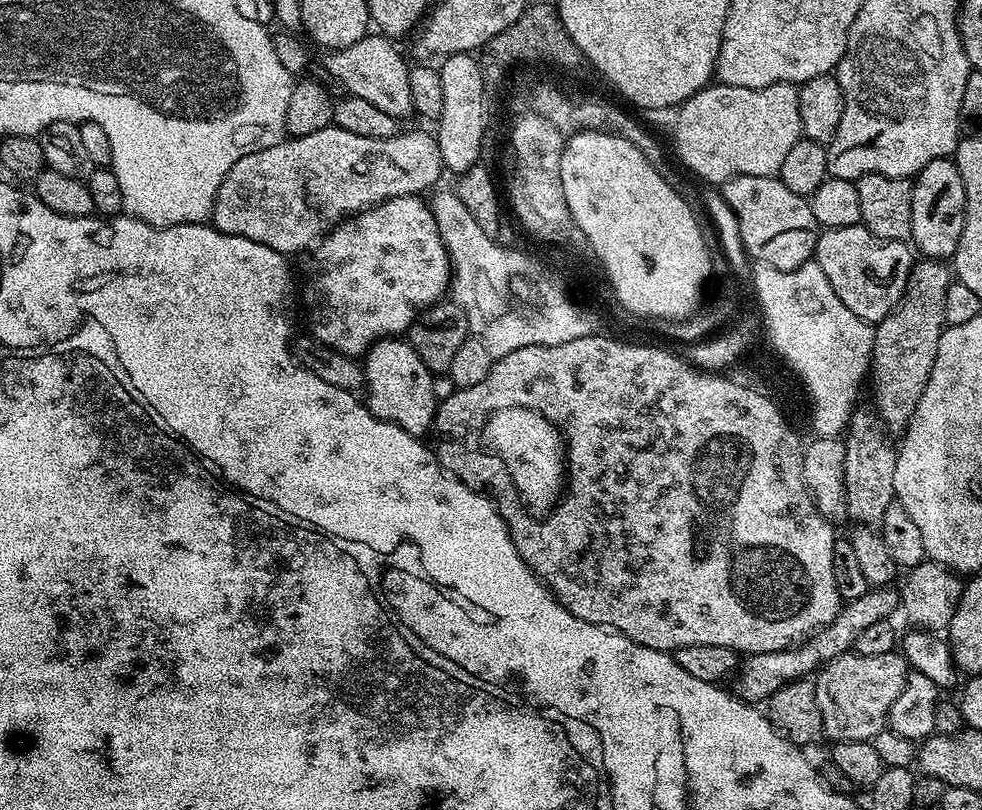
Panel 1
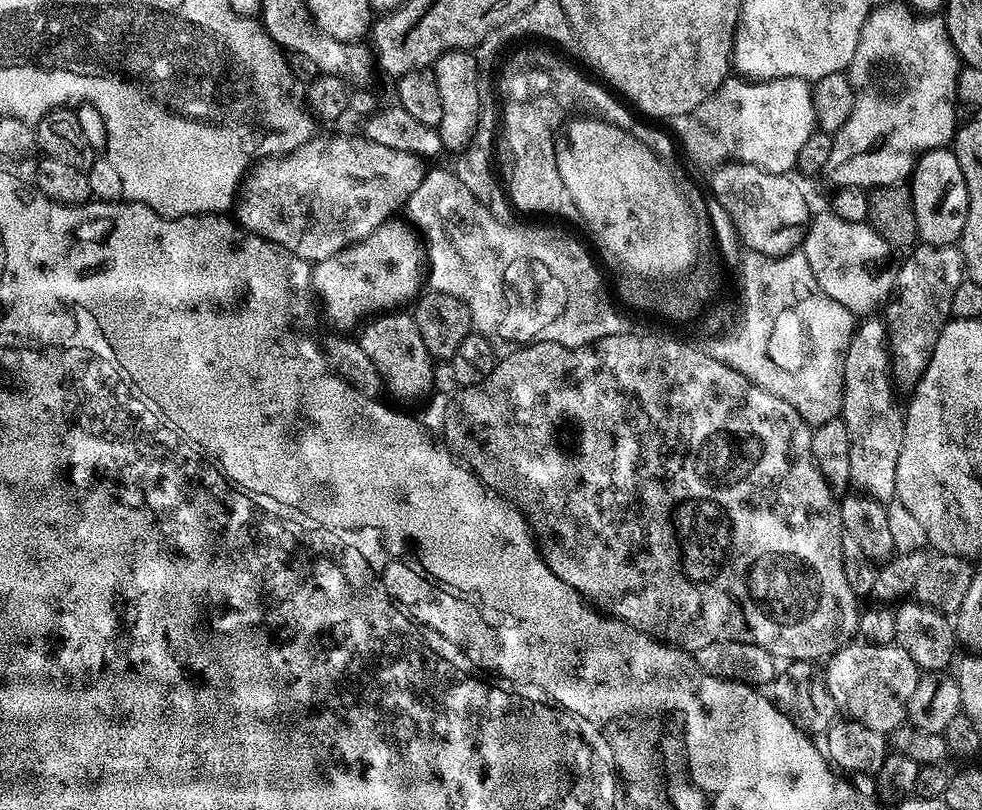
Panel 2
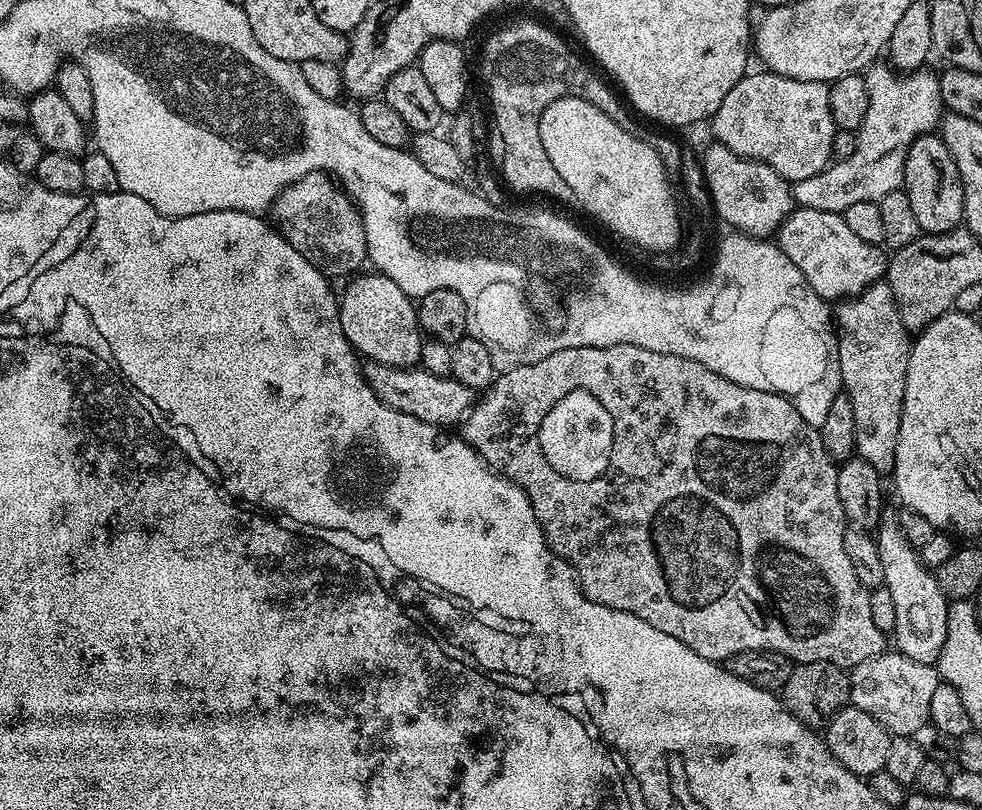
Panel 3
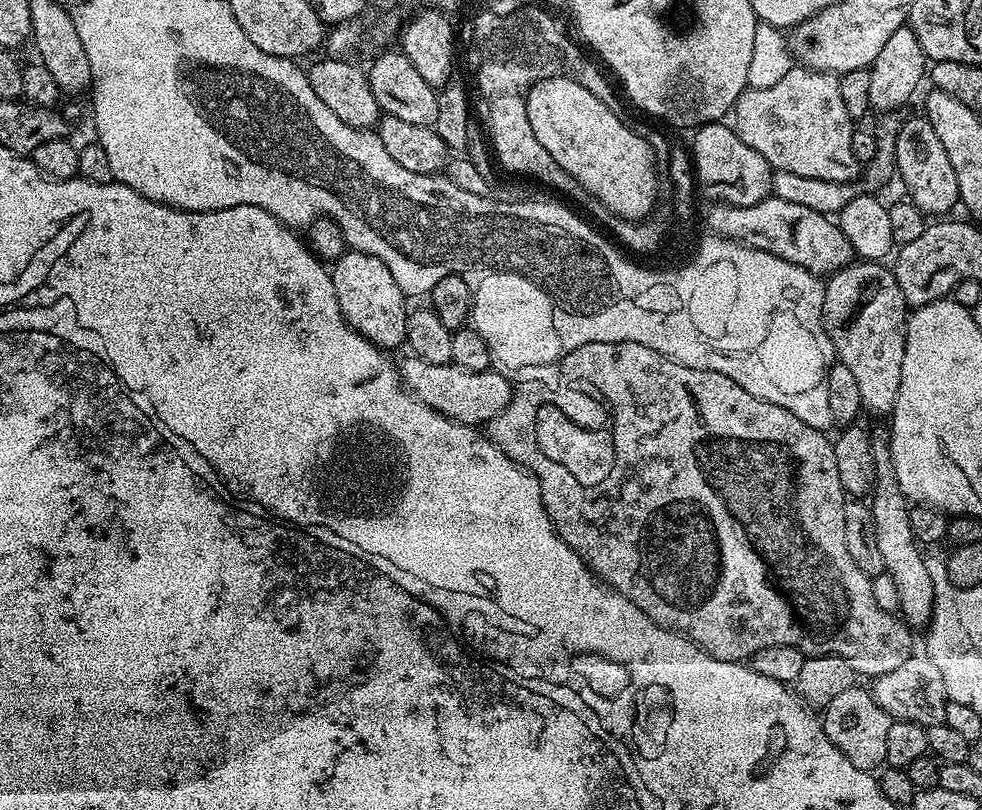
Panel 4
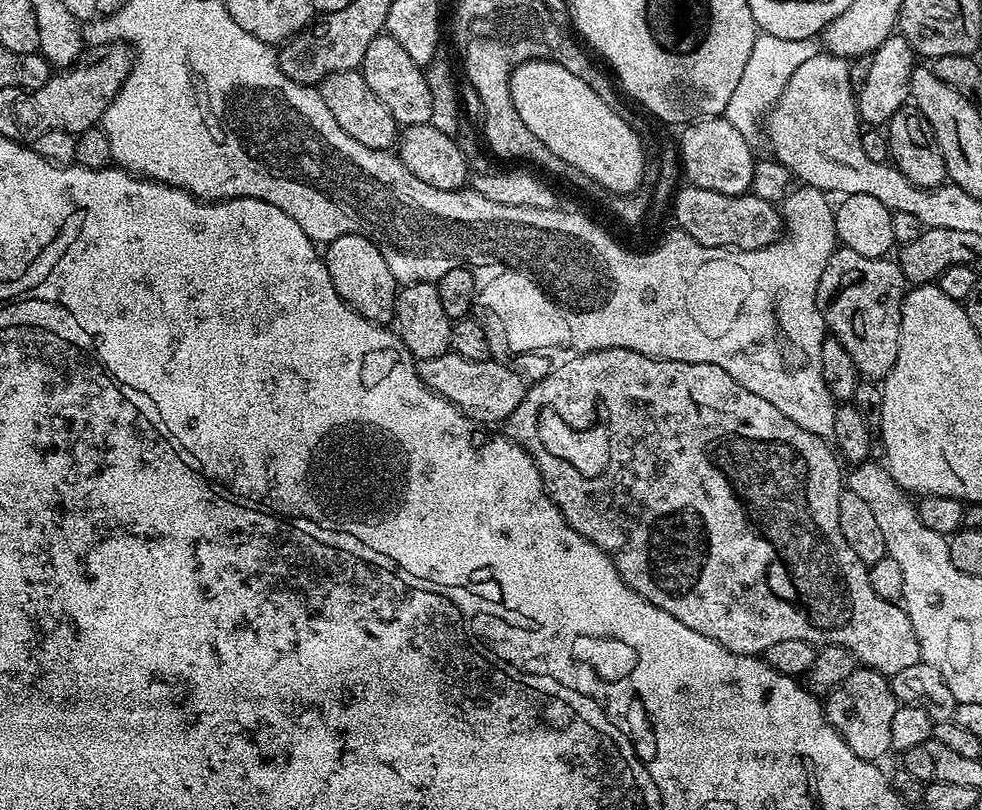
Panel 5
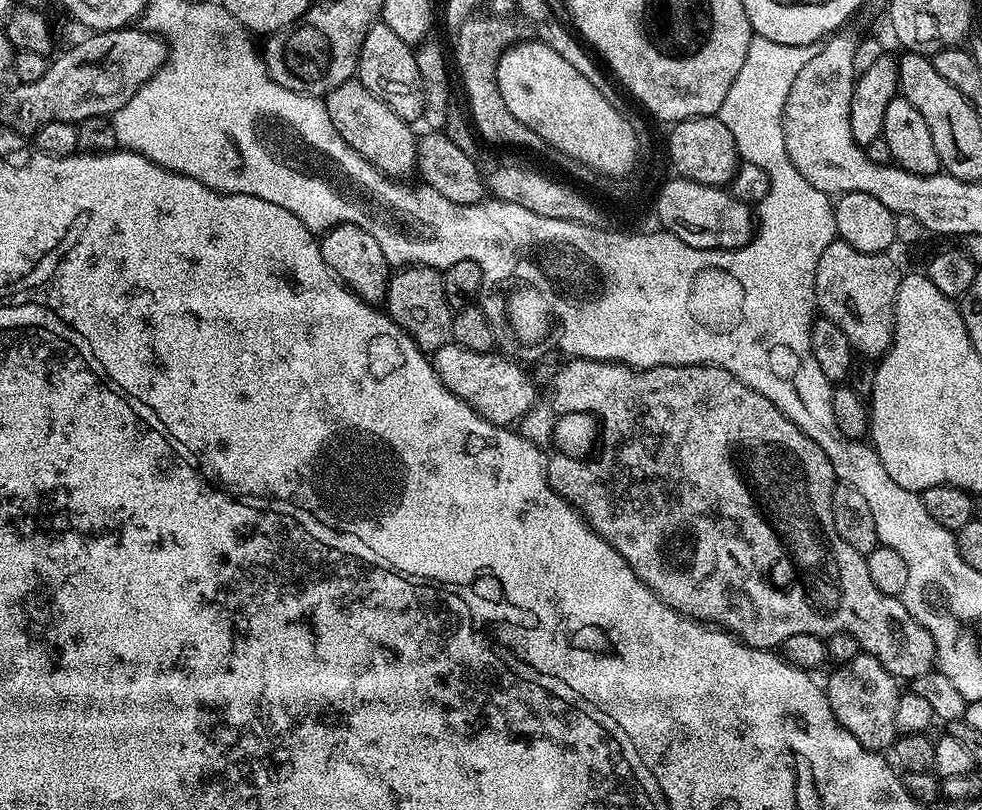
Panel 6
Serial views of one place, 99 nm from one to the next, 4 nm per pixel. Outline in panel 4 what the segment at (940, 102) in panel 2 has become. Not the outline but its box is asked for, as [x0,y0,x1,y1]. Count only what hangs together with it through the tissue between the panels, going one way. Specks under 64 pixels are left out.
[771,118,898,217]

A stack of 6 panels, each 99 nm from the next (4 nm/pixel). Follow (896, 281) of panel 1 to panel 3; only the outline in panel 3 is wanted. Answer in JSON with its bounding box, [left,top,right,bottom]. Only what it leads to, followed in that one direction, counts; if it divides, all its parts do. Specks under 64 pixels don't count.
[774,207,889,302]

